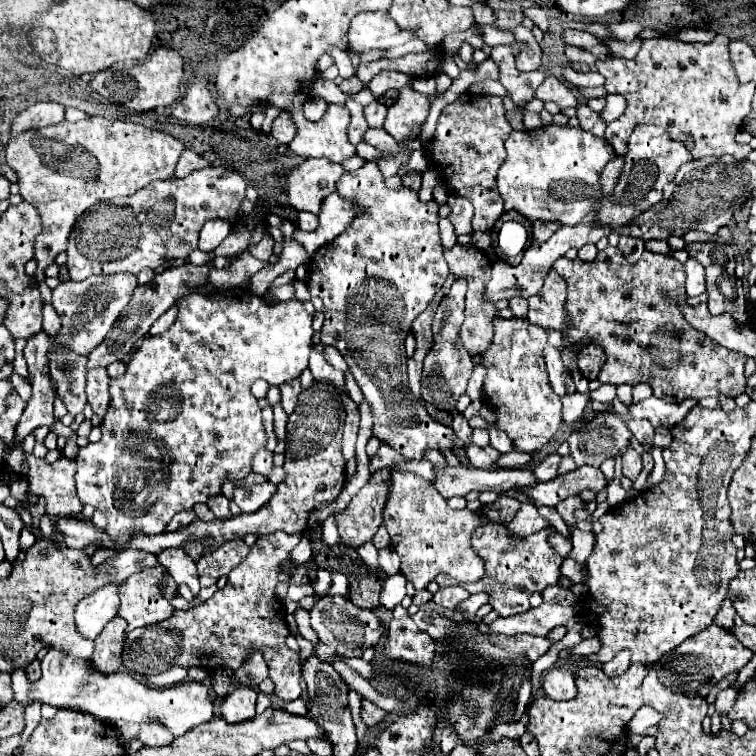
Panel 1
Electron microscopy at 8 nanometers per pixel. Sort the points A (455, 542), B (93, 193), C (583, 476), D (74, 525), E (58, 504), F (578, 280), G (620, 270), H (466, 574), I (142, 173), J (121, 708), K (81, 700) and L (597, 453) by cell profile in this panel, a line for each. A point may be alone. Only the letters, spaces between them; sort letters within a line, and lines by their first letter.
A H
B I
C
D
E
F G
J K
L

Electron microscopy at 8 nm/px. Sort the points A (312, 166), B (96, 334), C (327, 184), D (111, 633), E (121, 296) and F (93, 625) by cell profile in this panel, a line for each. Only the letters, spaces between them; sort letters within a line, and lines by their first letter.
A C
B E
D
F

